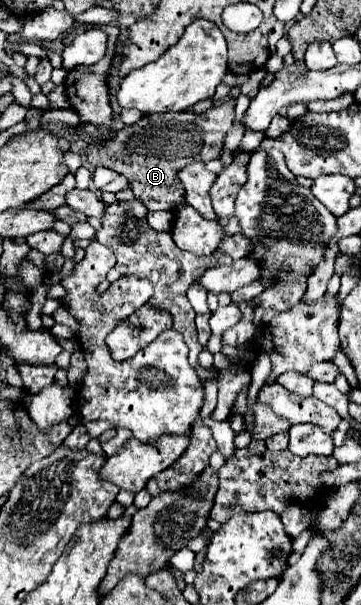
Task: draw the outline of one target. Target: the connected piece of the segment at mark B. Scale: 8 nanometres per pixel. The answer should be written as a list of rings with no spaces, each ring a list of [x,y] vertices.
[[[229,99],[205,113],[183,111],[181,115],[147,115],[139,123],[111,133],[105,141],[91,143],[87,161],[93,167],[107,167],[129,179],[135,197],[149,211],[169,211],[183,201],[177,171],[195,161],[219,157],[219,141],[235,121],[235,101]]]

